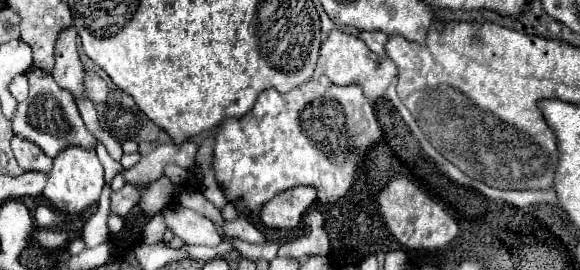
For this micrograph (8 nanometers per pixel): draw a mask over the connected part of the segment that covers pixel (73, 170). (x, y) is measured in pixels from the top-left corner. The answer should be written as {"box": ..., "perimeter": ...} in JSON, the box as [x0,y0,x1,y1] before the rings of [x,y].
{"box":[44,147,104,215],"perimeter":[[[68,147],[64,149],[56,159],[54,167],[48,173],[48,183],[44,187],[44,197],[54,205],[54,209],[70,215],[78,215],[90,205],[98,203],[104,181],[104,169],[98,161],[98,155],[94,149],[82,149],[82,147]]]}

